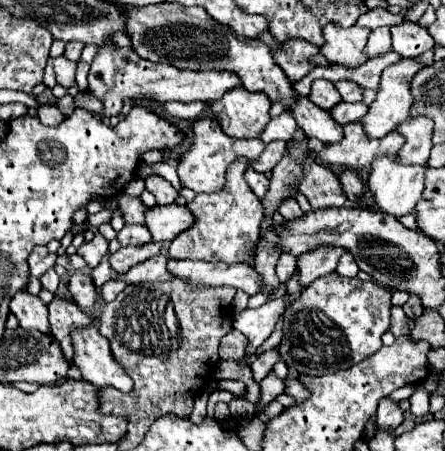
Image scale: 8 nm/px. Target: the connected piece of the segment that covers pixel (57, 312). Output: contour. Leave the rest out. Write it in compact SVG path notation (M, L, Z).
M53 297L53 301L49 303L49 323L51 323L51 333L53 333L53 337L57 337L57 343L63 351L65 359L71 361L73 359L73 347L71 347L71 339L69 339L69 333L73 331L71 327L89 325L91 319L85 317L73 301Z

